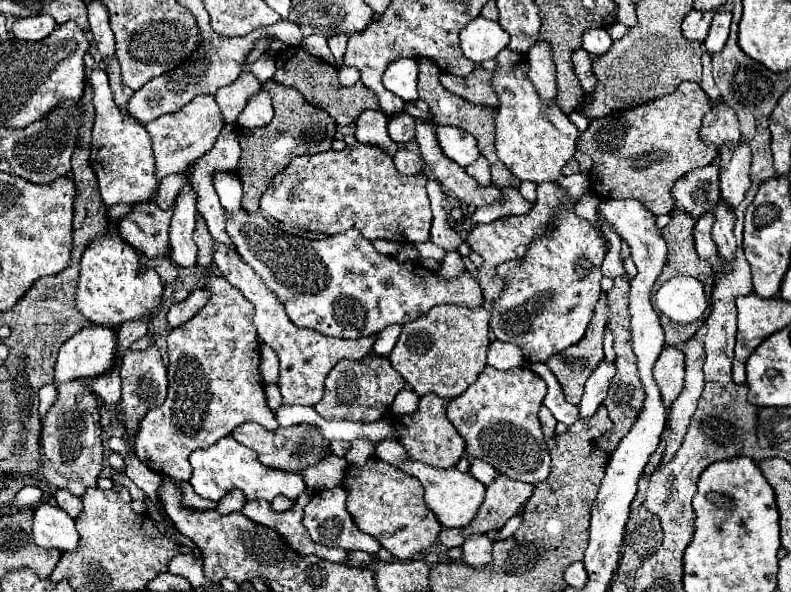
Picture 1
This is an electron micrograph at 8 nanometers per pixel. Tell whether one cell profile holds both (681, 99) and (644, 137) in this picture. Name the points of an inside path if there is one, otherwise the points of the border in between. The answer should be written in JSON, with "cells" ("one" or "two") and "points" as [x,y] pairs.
{"cells":"one","points":[[645,139]]}

